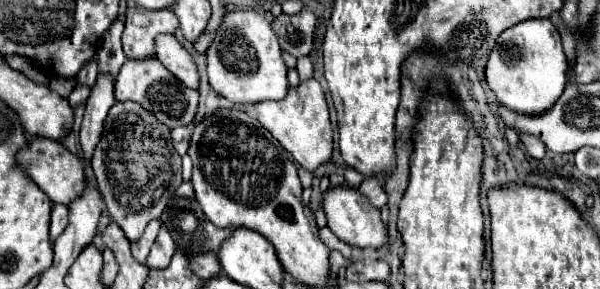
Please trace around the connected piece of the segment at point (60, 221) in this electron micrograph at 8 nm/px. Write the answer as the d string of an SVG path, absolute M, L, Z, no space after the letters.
M53 205L51 213L51 241L55 241L69 223L69 207L67 205Z

